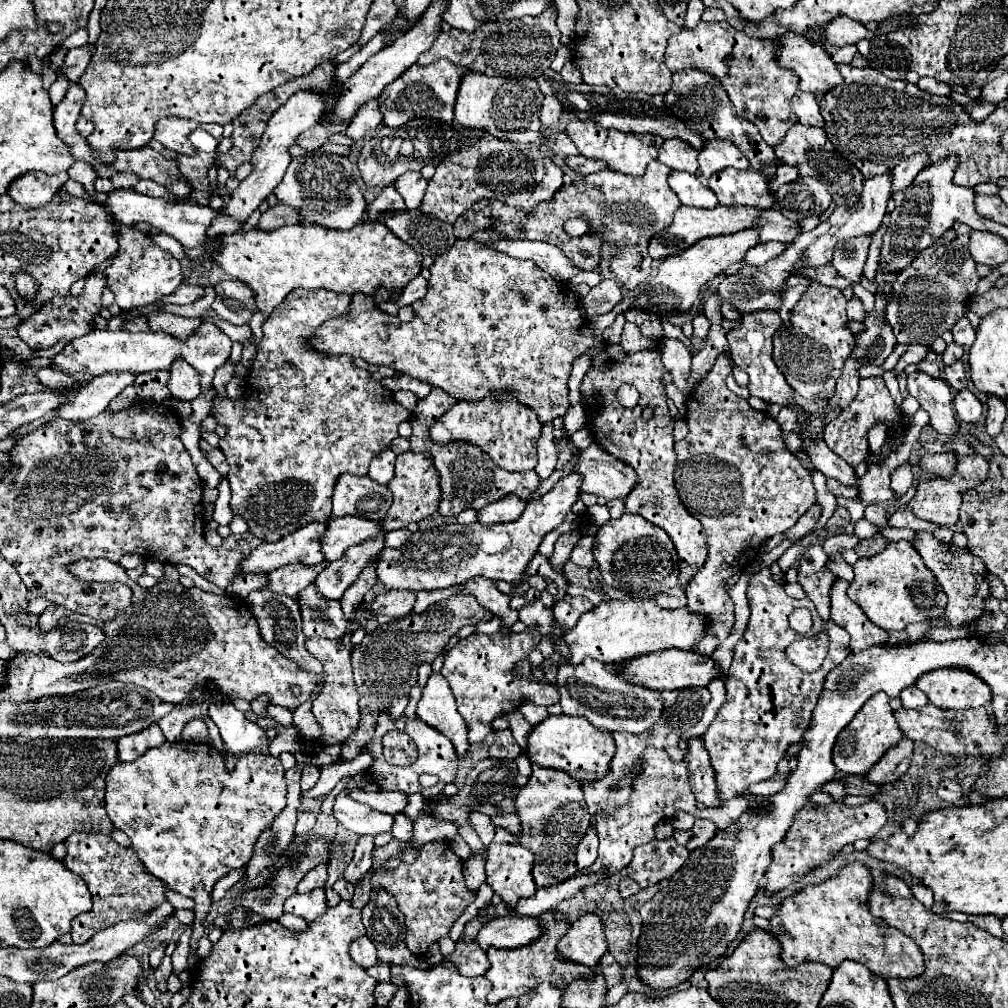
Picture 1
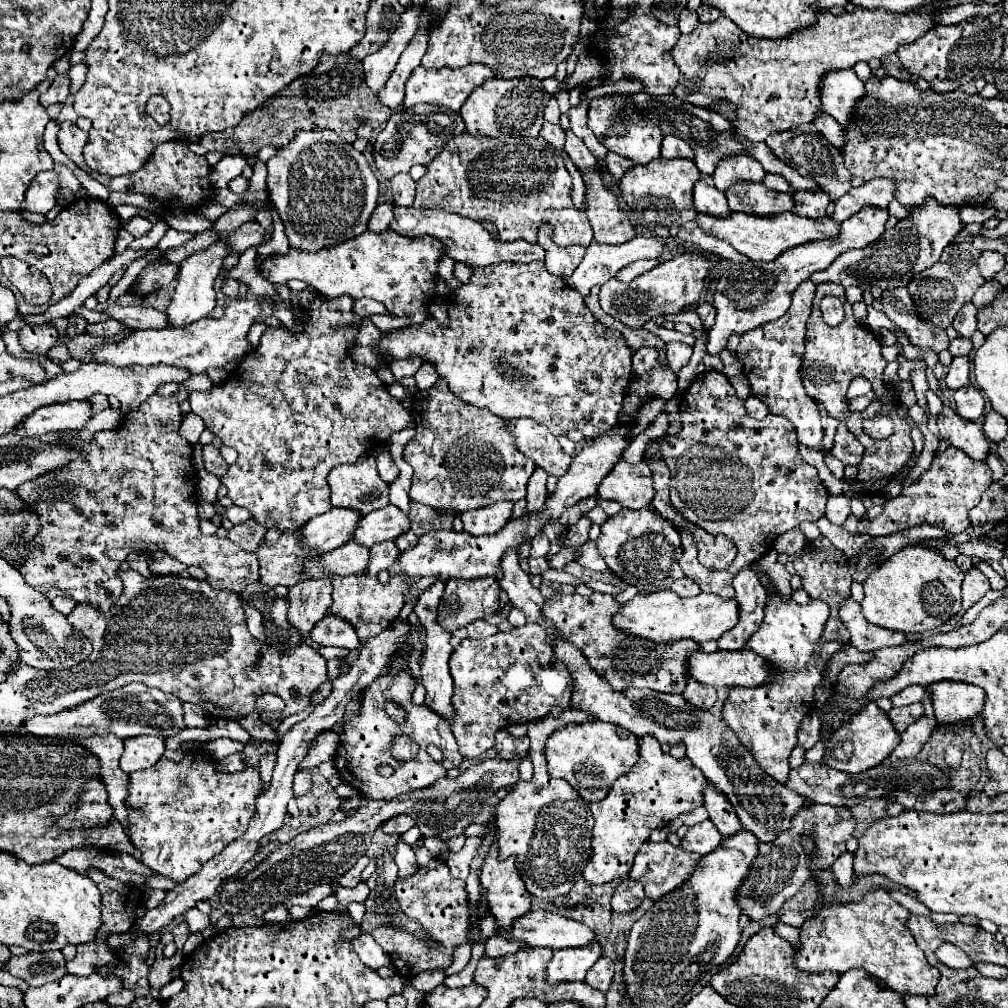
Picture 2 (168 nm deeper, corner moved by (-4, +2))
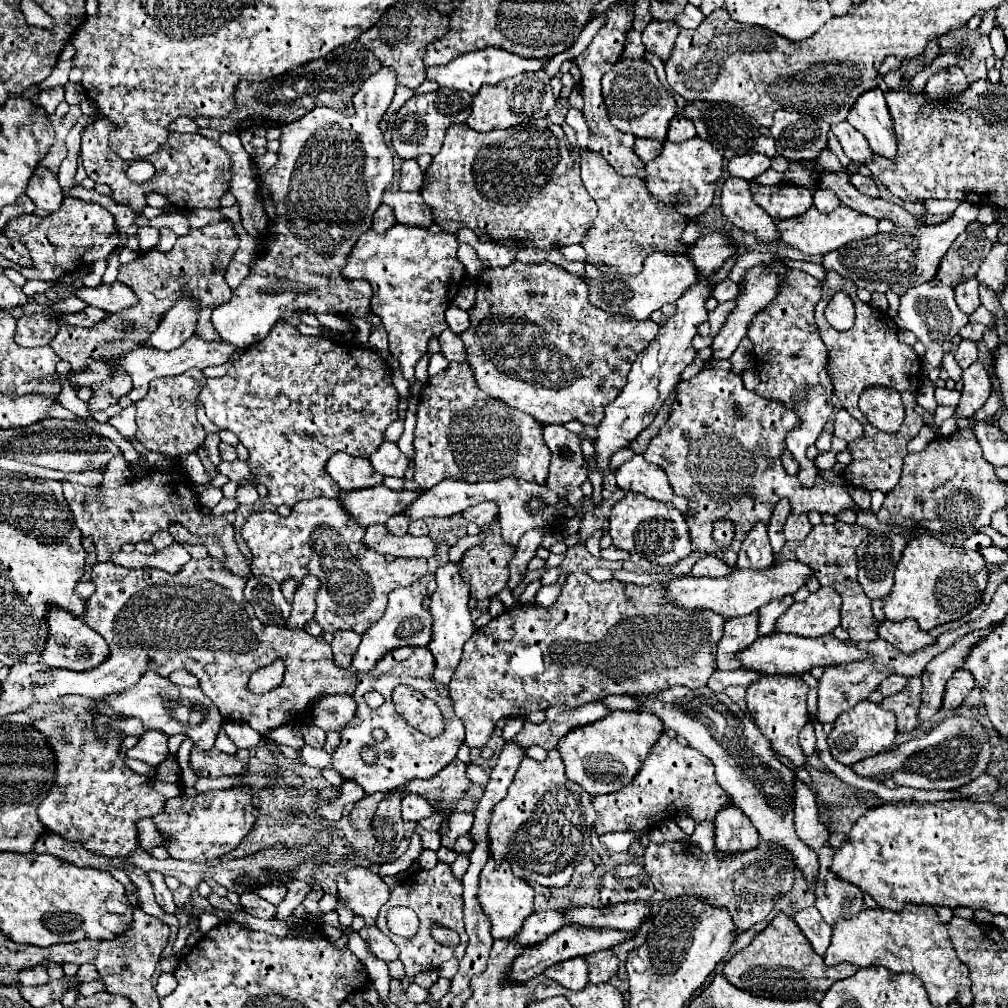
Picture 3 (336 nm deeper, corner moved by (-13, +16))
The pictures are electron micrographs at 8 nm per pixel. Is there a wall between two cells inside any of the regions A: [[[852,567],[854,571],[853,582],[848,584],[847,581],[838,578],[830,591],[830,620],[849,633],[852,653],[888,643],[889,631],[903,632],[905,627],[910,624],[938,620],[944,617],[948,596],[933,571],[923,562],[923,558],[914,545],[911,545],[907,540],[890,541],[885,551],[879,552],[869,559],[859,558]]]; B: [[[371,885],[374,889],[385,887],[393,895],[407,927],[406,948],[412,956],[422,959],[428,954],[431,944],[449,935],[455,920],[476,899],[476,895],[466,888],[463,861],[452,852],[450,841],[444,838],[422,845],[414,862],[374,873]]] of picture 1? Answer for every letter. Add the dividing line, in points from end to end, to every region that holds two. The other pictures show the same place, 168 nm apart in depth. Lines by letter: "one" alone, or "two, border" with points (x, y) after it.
A: two, border (850, 584), (846, 589), (846, 594), (878, 627), (888, 631)
B: one

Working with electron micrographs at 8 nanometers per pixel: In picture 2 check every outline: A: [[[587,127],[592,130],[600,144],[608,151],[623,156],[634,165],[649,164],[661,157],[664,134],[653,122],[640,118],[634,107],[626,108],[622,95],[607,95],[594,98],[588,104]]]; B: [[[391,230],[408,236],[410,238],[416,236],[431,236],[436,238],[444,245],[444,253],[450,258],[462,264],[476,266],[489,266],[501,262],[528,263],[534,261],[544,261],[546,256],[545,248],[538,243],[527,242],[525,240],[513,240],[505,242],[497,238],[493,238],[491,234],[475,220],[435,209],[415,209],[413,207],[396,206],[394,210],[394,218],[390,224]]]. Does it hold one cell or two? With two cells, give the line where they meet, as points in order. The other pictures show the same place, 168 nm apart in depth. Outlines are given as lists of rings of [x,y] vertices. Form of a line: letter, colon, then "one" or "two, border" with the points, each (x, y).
A: one
B: one

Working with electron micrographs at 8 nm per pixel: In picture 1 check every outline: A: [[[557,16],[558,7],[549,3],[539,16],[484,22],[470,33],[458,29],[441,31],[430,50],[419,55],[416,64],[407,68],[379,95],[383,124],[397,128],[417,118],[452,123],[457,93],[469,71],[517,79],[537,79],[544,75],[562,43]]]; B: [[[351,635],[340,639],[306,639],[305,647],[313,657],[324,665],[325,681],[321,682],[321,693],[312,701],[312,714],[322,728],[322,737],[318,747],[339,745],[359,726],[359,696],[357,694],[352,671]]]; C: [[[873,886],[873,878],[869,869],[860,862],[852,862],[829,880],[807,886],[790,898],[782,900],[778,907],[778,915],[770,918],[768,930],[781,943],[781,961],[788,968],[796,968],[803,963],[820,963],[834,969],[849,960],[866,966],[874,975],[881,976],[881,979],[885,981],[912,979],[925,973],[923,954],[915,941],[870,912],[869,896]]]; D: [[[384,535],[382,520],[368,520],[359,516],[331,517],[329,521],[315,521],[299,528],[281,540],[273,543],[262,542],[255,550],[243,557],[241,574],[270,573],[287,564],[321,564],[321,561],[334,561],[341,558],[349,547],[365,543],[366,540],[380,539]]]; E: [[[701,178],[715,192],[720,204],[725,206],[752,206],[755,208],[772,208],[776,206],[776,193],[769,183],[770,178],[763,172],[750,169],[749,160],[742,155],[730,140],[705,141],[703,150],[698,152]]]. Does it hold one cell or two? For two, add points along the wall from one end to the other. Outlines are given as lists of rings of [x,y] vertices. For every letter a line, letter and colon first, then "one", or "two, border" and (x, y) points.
A: two, border (416, 64), (428, 65), (445, 58), (470, 70)
B: one
C: one
D: two, border (328, 521), (320, 541), (321, 553), (325, 559)
E: two, border (749, 169), (741, 170), (729, 166), (717, 171), (705, 180)

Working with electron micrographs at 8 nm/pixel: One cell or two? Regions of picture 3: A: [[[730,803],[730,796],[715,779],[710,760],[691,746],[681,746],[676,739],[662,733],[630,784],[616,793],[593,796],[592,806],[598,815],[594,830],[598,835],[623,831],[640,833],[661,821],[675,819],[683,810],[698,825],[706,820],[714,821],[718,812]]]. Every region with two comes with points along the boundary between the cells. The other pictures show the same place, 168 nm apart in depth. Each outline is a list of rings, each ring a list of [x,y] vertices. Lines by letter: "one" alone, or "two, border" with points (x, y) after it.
A: one

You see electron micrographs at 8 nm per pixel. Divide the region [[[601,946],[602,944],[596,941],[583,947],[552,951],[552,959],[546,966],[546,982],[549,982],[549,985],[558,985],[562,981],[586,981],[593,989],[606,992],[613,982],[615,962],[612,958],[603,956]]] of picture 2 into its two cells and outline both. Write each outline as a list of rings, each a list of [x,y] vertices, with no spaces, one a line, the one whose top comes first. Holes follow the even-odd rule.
[[[596,941],[583,947],[552,951],[552,959],[546,966],[546,982],[558,985],[562,981],[584,981],[587,971],[603,955],[601,946]]]
[[[601,956],[590,970],[587,971],[584,981],[593,986],[593,989],[606,992],[611,987],[615,972],[615,962],[612,958]]]

